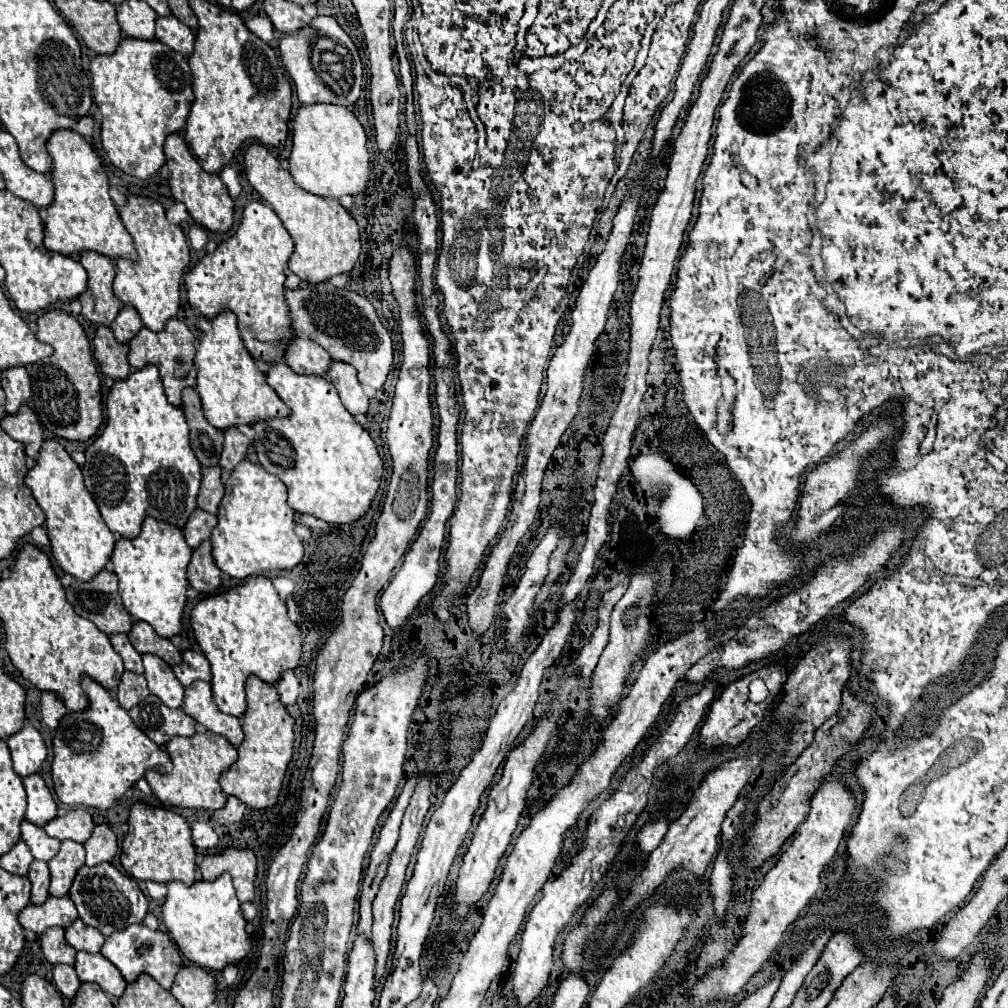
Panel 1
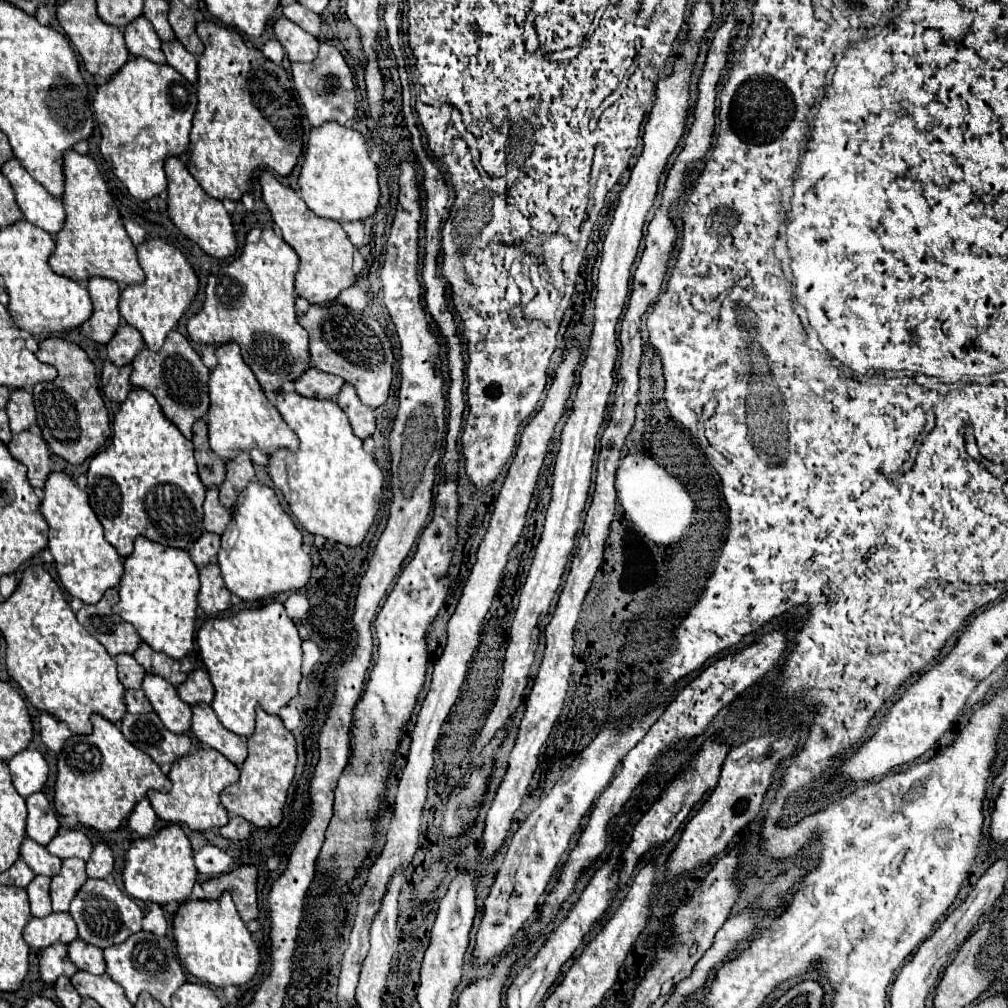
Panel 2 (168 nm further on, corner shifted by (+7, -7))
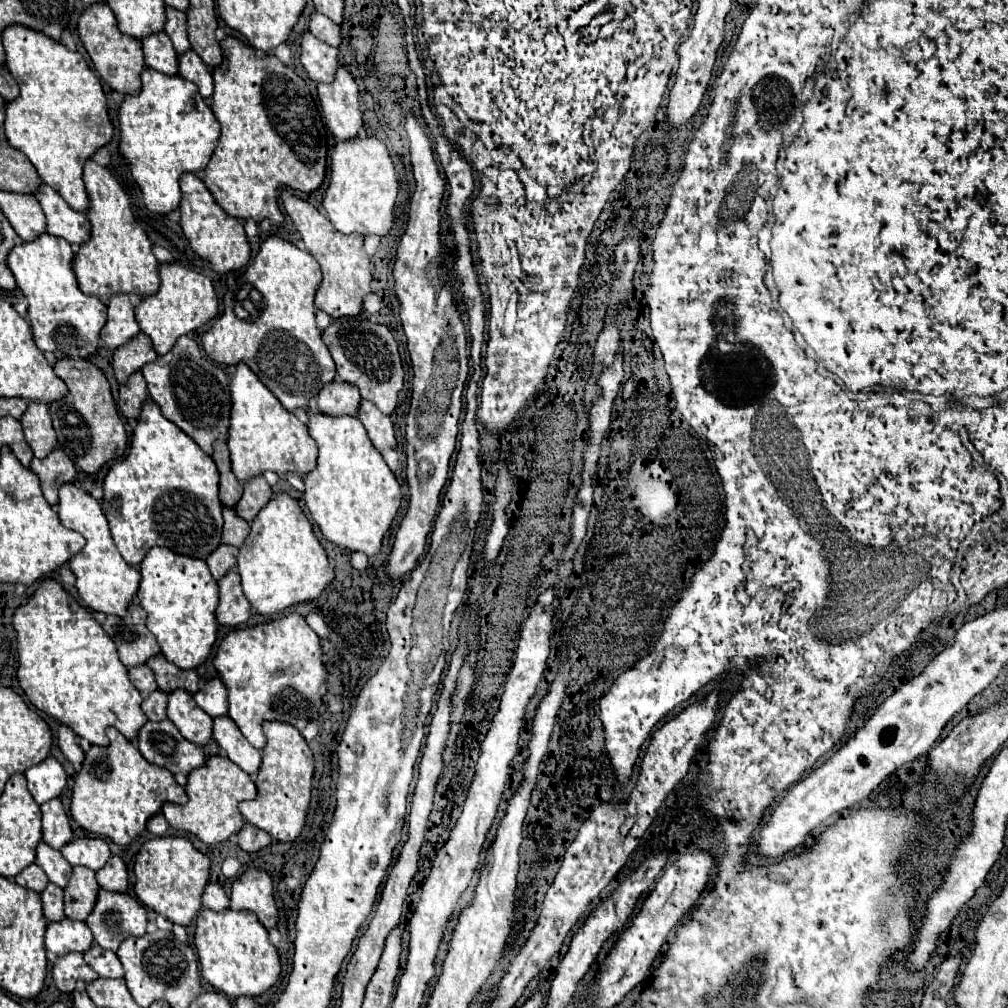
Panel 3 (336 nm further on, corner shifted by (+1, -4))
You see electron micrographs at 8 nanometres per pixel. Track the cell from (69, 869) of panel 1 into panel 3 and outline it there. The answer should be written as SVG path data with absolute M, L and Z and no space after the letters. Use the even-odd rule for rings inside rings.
M73 867L71 879L65 891L65 915L69 919L85 921L87 913L91 913L91 905L95 905L95 891L99 889L95 881L95 871L87 867Z

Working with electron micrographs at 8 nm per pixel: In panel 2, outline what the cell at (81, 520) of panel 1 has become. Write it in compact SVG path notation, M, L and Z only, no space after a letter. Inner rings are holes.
M53 472L43 490L41 512L49 522L49 550L55 558L57 574L63 588L83 604L97 604L105 590L115 588L123 576L119 554L103 538L103 526L89 506L87 492L81 490L67 474Z

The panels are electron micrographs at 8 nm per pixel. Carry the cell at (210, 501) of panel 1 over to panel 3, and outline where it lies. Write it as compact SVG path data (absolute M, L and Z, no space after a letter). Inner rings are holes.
M223 507L223 533L221 533L221 541L223 543L229 543L229 545L243 545L247 533L249 533L249 521L241 519L235 509L231 507Z

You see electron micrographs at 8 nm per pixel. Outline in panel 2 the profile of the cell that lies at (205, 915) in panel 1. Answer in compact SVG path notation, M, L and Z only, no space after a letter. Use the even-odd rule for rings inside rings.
M223 894L219 900L191 900L179 906L179 912L173 920L173 930L181 964L203 984L217 988L243 986L253 980L259 970L259 946L251 938L247 924L237 914L229 894Z

